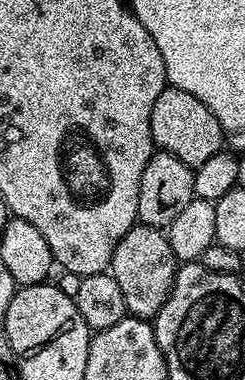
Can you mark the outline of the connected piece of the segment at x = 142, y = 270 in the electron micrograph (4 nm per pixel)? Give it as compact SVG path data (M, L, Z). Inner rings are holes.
M138 222L131 230L127 230L127 234L123 234L119 246L115 246L108 271L115 282L119 282L126 313L140 320L152 321L171 294L178 267L179 261L171 250L168 235L160 228Z

